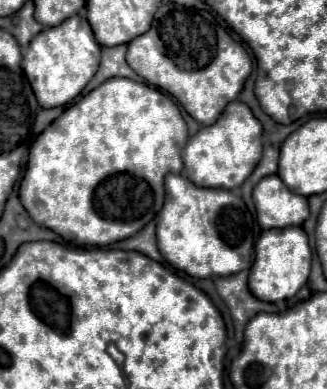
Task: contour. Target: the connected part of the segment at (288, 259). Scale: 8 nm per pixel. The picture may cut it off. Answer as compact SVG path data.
M303 228L267 230L255 244L255 262L249 274L249 290L263 302L289 300L307 282L309 268L311 268L311 248Z

